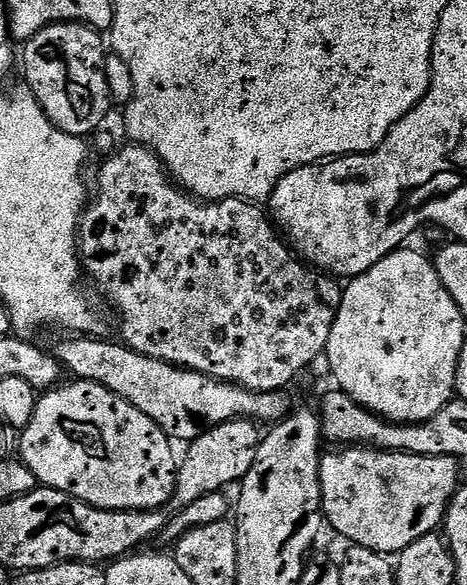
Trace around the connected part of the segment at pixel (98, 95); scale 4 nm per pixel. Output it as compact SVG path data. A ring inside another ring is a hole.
M49 23L46 27L37 31L34 36L25 40L23 51L20 51L20 67L26 70L25 86L29 87L31 93L36 97L36 101L44 109L44 113L52 121L52 125L56 125L64 133L72 133L83 137L89 136L89 131L94 131L106 119L106 114L112 108L112 100L110 98L110 90L108 89L108 81L104 77L104 69L102 68L102 60L104 58L104 50L102 51L103 36L95 31L93 27L84 23Z

